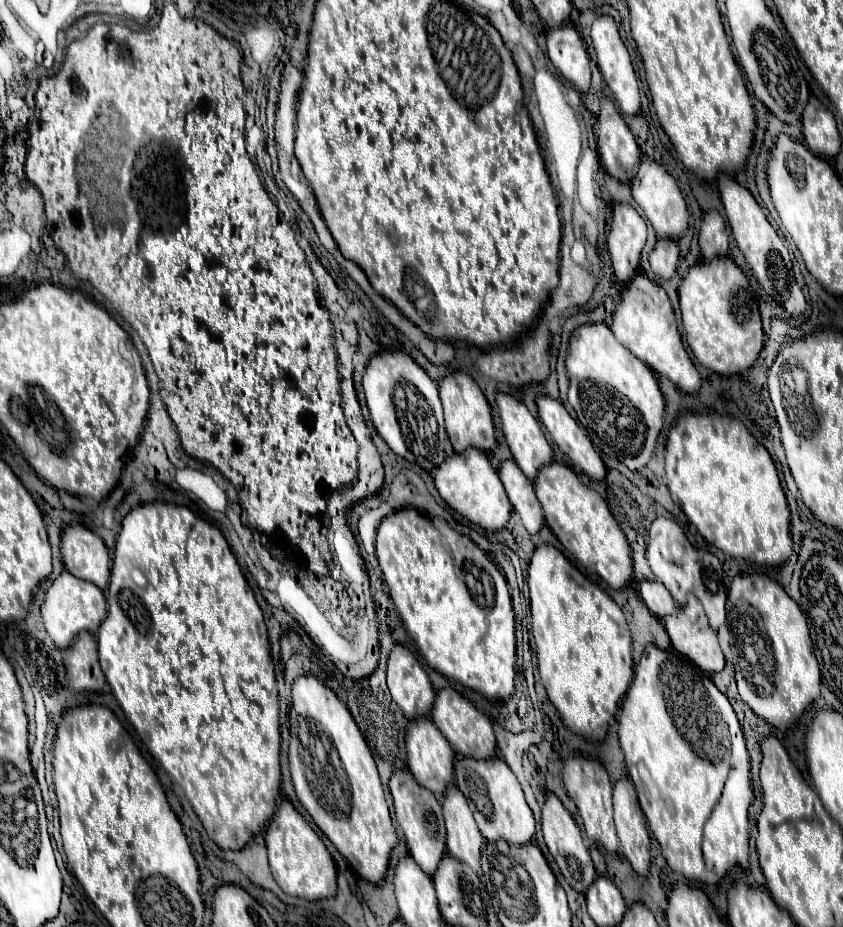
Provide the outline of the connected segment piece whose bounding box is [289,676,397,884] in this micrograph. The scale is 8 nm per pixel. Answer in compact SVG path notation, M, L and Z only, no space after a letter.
M301 676L293 684L289 732L291 732L289 766L291 766L293 786L299 802L313 818L313 822L321 828L321 832L341 852L341 856L355 868L355 872L361 878L379 884L385 878L389 856L397 846L397 832L389 814L389 806L385 800L385 792L379 780L375 760L351 712L321 680L317 680L315 676Z

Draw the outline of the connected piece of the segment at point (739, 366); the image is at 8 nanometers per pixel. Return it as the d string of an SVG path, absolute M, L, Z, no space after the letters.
M729 256L691 266L679 286L679 302L687 344L697 362L719 376L733 376L755 364L765 340L759 302L749 288L747 276Z

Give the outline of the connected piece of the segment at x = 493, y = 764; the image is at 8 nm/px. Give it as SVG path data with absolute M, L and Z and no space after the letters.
M467 756L455 762L455 784L469 802L475 822L485 840L505 840L515 846L529 844L535 838L533 812L525 802L525 794L511 772L511 768L501 760L469 760Z

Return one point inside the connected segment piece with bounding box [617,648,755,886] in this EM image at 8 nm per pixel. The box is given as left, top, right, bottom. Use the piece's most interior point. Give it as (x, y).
(701, 819)

